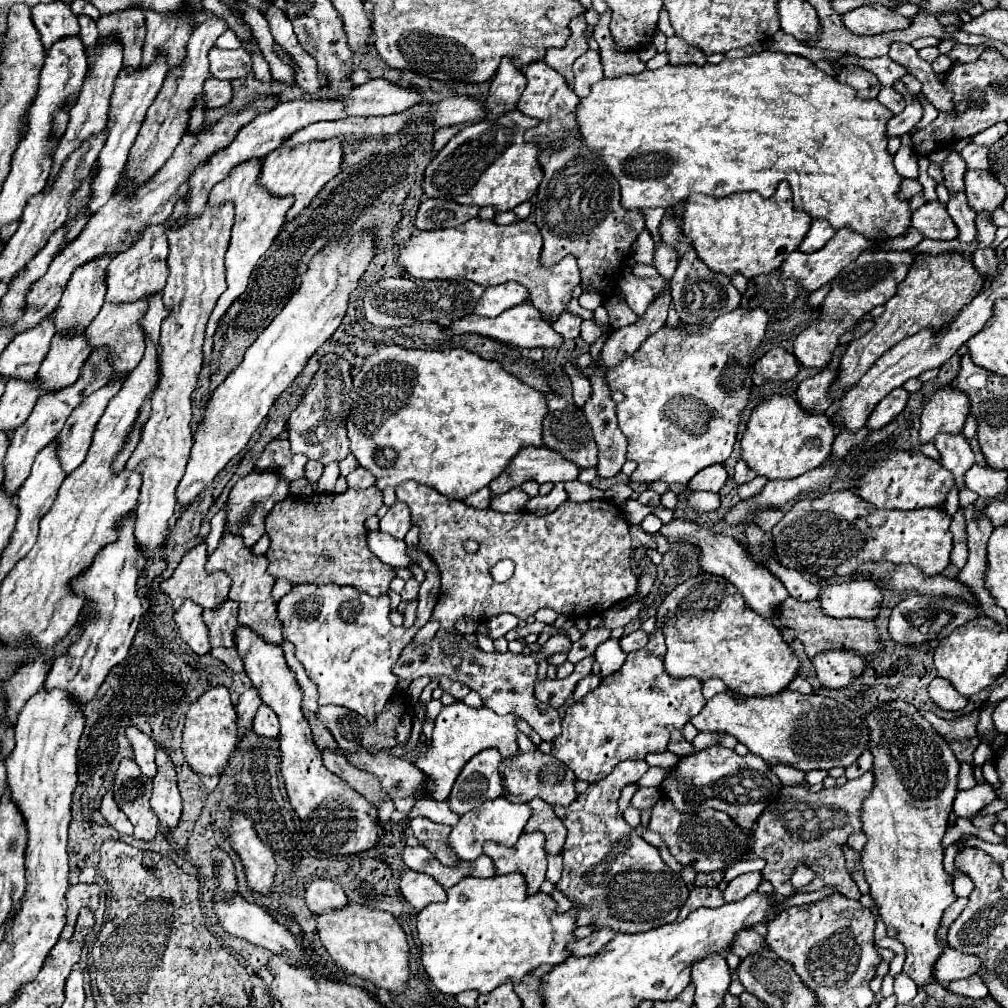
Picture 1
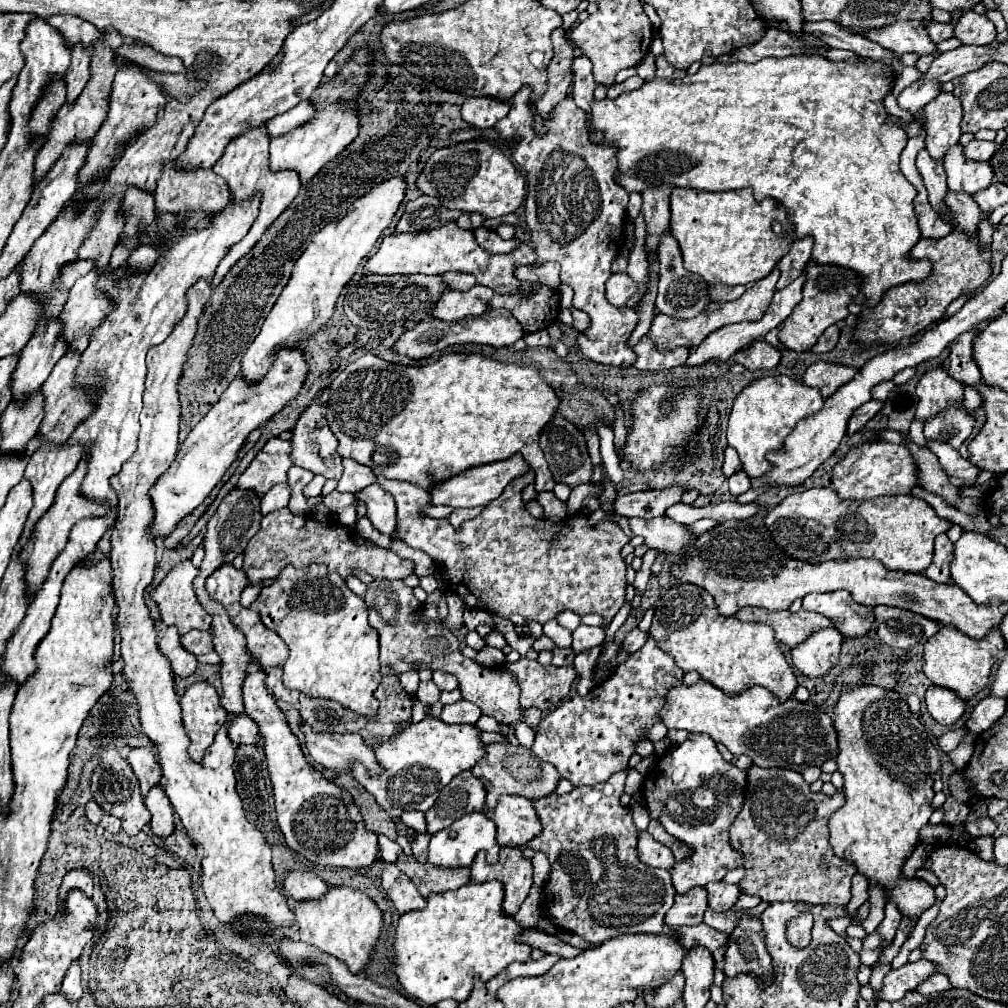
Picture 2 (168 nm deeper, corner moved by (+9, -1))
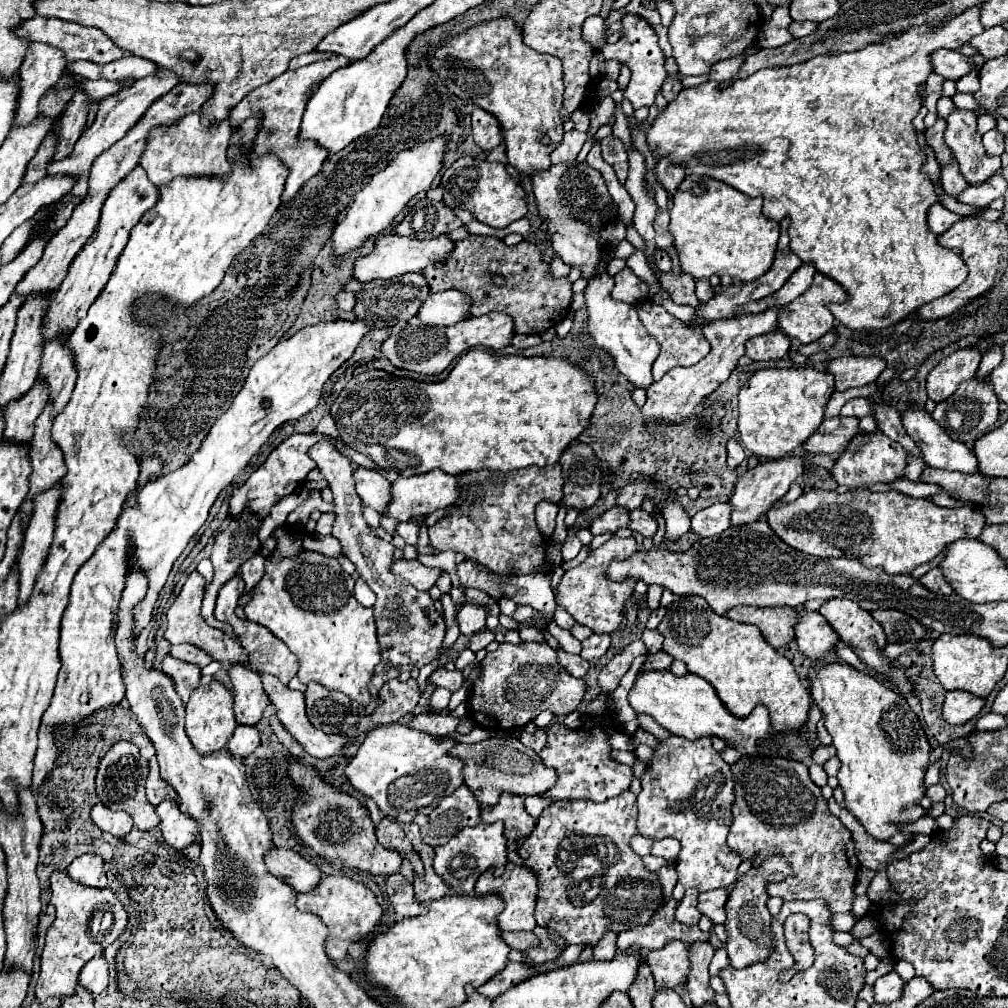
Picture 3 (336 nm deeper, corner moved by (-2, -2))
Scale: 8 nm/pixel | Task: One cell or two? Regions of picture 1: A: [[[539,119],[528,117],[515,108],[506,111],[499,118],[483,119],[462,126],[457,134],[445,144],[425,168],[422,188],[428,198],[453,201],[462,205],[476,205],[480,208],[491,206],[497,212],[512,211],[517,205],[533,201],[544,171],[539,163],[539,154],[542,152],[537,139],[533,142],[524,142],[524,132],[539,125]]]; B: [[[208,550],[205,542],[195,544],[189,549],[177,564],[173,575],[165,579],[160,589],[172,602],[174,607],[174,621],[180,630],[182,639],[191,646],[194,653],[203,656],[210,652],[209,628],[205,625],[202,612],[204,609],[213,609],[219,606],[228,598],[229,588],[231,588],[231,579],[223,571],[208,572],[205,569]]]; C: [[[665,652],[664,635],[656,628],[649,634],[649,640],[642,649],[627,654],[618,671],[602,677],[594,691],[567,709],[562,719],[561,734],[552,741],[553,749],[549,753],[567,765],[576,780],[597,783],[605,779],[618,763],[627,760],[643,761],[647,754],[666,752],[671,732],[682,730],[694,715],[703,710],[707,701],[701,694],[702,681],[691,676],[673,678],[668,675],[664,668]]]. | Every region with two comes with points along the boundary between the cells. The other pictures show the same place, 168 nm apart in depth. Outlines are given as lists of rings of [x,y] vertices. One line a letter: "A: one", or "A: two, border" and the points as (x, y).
A: one
B: two, border (204, 608), (187, 598), (175, 610)
C: one

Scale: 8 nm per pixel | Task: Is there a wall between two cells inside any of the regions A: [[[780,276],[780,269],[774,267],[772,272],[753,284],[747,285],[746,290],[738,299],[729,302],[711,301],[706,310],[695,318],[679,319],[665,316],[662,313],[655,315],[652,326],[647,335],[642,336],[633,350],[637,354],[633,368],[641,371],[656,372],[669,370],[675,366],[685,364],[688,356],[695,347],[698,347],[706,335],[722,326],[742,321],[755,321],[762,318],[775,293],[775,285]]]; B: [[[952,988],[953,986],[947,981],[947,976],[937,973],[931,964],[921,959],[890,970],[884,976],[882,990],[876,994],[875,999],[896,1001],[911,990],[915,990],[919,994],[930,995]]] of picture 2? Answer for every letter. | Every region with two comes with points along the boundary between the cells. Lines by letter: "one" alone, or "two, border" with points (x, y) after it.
A: two, border (647, 335), (660, 350), (685, 345), (690, 351)
B: two, border (936, 973), (929, 973), (915, 989)

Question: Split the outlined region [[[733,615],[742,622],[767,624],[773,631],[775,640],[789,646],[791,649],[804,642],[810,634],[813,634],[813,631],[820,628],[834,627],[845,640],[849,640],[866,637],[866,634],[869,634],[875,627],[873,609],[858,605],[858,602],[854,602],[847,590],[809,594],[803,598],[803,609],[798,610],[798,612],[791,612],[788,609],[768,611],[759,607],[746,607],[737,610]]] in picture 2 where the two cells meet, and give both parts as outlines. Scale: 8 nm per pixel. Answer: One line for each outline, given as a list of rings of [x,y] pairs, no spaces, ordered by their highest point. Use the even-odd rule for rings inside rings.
[[[847,590],[809,594],[803,598],[803,609],[826,616],[845,640],[866,637],[875,627],[873,609],[858,605]]]
[[[746,607],[737,610],[733,615],[742,622],[767,624],[773,631],[775,640],[791,649],[804,642],[813,631],[831,625],[826,616],[804,609],[791,612],[788,609],[768,611],[759,607]]]

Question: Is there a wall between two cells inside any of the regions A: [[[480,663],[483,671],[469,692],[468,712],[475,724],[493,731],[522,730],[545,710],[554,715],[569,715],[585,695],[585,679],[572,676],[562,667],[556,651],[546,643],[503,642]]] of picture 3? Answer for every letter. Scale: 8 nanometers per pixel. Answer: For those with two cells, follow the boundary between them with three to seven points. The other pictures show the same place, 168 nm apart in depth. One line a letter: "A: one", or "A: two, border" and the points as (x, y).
A: one

